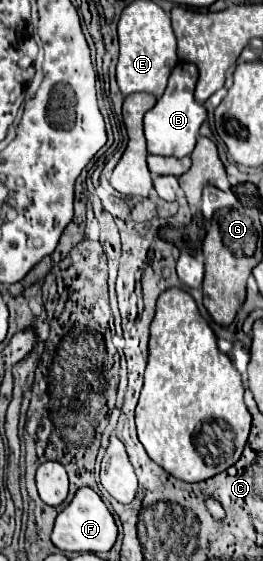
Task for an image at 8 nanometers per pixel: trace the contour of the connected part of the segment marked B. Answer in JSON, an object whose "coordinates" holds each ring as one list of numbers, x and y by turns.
{"coordinates":[[181,61,169,77,169,85,165,89,165,93,161,95,161,99,157,99,155,107,151,111,147,111,145,115,145,139,147,139,147,151,151,155,169,155,169,157,185,157,191,155,197,135,199,135,199,127,207,117,207,109,195,101,193,97,193,89,197,83,199,71,193,63,185,63]]}

